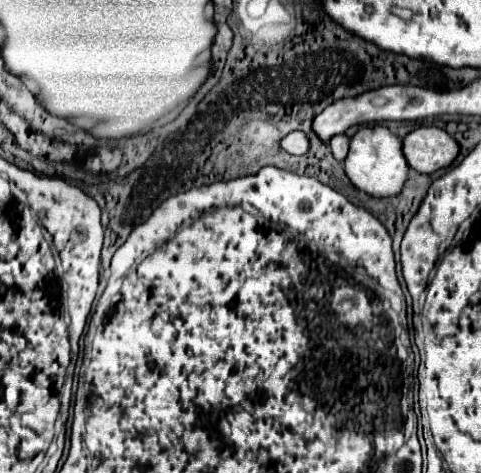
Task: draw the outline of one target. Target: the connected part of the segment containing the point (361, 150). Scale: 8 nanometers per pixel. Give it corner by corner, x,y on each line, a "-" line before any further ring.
381,125
361,127
351,137
349,155
345,159
345,173
357,189
373,197
397,195
403,189
403,183
407,181
407,173
409,173
409,165
401,151
401,139

